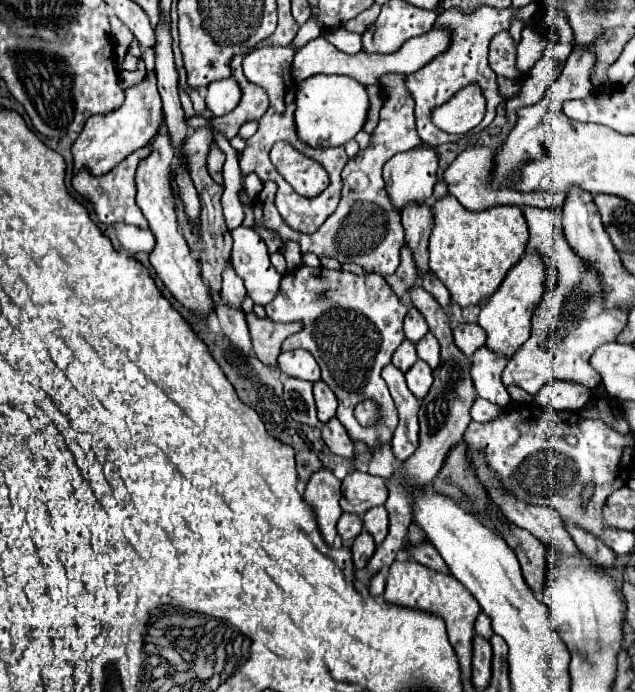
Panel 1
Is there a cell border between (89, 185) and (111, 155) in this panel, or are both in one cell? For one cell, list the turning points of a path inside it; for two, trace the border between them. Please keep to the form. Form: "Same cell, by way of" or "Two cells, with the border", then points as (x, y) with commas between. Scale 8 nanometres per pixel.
Two cells, with the border (75, 175), (82, 170), (87, 170), (90, 174), (97, 177), (109, 174), (110, 170), (118, 166), (132, 152), (149, 145)

